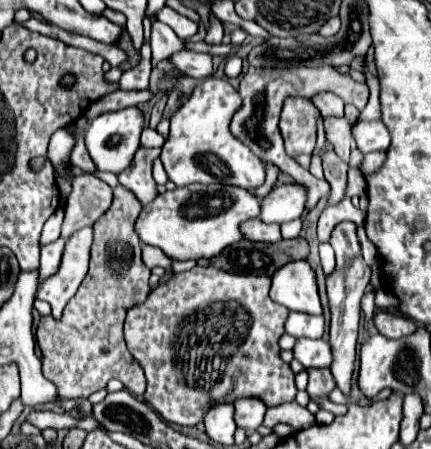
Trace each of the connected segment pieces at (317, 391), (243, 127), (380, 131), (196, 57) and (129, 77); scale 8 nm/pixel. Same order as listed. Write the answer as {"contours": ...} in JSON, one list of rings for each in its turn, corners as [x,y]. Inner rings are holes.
{"contours":[[[[310,367],[306,369],[308,373],[308,393],[312,397],[312,401],[316,401],[322,409],[330,411],[335,416],[344,415],[347,412],[346,405],[332,403],[326,399],[326,395],[334,389],[334,381],[332,381],[332,373],[328,367]]],[[[250,67],[246,71],[246,75],[242,77],[240,89],[238,89],[244,105],[242,105],[240,113],[236,113],[236,117],[230,123],[230,131],[240,141],[244,141],[262,161],[270,161],[270,163],[278,165],[280,171],[290,175],[296,183],[300,183],[308,189],[314,189],[314,193],[308,193],[308,207],[310,209],[318,203],[320,197],[326,197],[330,193],[330,185],[328,185],[328,181],[316,179],[310,171],[302,169],[292,157],[288,157],[284,153],[284,145],[282,145],[282,137],[280,137],[280,129],[278,129],[278,117],[280,117],[280,105],[282,105],[284,97],[302,95],[302,97],[312,99],[320,91],[330,91],[330,93],[342,97],[344,103],[354,103],[354,107],[358,107],[358,111],[362,111],[364,105],[368,103],[368,85],[356,83],[356,81],[352,81],[350,75],[340,75],[332,67],[320,67],[320,69],[310,69],[310,67],[290,67],[290,69]]],[[[356,121],[352,133],[362,153],[386,151],[390,147],[390,133],[382,121]]],[[[180,51],[170,57],[170,63],[178,67],[184,75],[194,77],[194,79],[206,79],[212,75],[212,57],[206,53],[196,53],[196,51]]],[[[145,41],[140,47],[142,53],[142,61],[136,69],[124,71],[124,75],[118,81],[118,89],[120,91],[146,91],[148,89],[148,79],[150,79],[150,45]]]]}

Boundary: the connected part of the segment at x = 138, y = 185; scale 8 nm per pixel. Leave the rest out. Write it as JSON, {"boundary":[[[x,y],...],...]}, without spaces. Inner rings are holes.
{"boundary":[[[142,145],[134,153],[132,163],[118,173],[120,185],[130,189],[140,203],[148,203],[156,197],[156,183],[152,181],[152,161],[160,155],[160,149],[144,149]]]}

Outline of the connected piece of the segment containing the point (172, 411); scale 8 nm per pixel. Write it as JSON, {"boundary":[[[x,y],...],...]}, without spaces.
{"boundary":[[[192,267],[186,273],[170,277],[166,283],[150,291],[148,299],[128,309],[124,337],[130,353],[142,365],[148,389],[144,401],[166,421],[192,427],[202,421],[208,405],[216,401],[234,401],[236,397],[260,397],[268,407],[294,401],[296,385],[288,363],[280,359],[278,337],[284,333],[284,317],[288,309],[268,297],[270,277],[234,275],[214,267]]]}

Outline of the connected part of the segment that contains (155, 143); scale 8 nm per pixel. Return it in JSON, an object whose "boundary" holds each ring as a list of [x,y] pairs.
{"boundary":[[[146,127],[146,129],[142,131],[140,141],[142,141],[142,145],[144,145],[144,147],[160,147],[160,145],[164,143],[164,137],[162,137],[158,131],[154,131],[154,129]]]}

